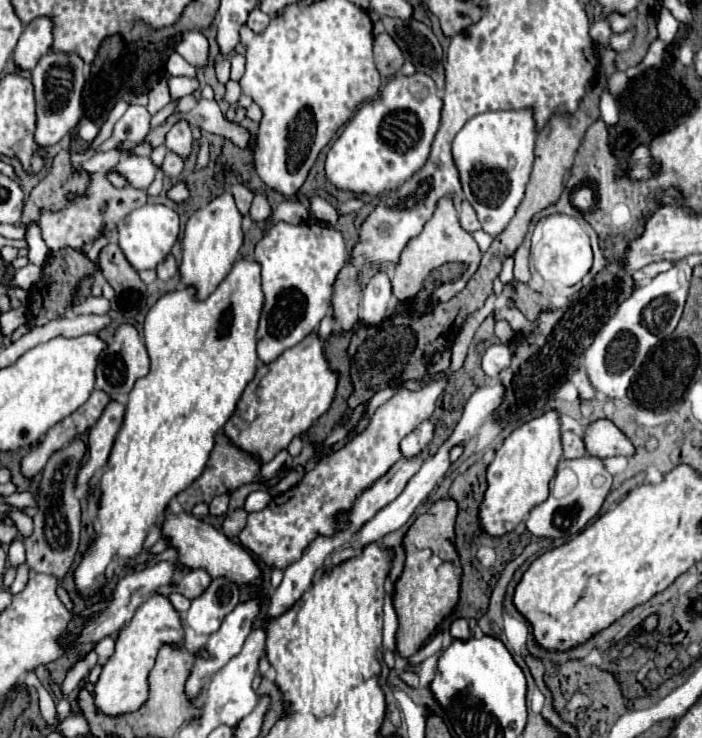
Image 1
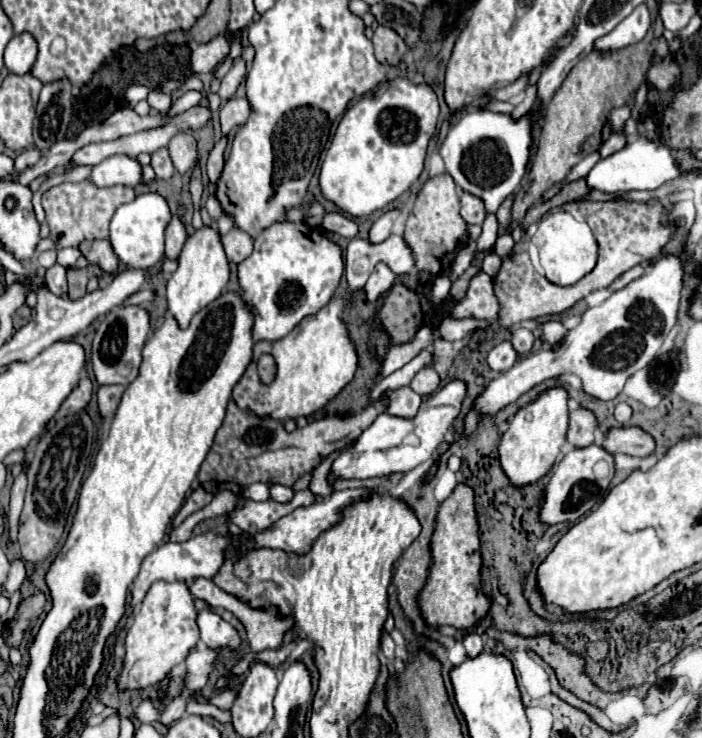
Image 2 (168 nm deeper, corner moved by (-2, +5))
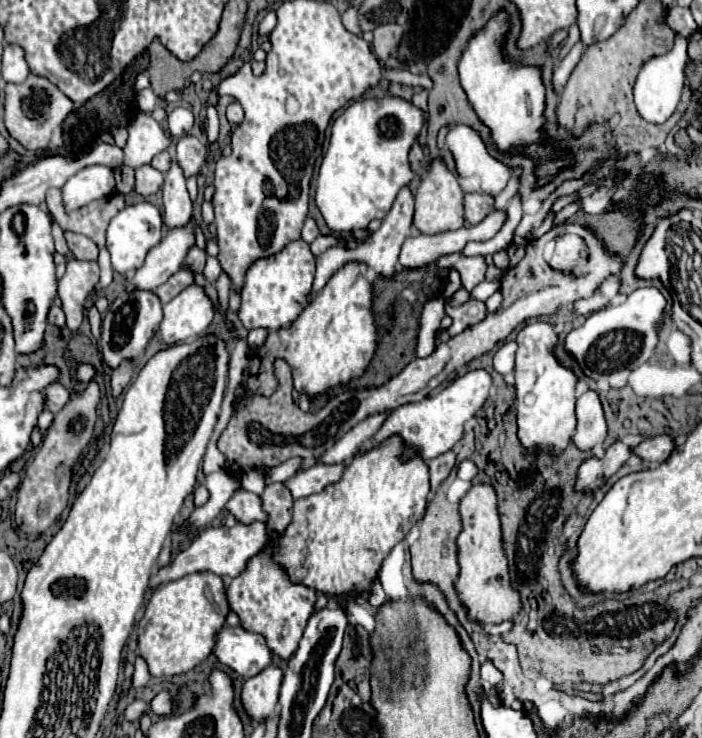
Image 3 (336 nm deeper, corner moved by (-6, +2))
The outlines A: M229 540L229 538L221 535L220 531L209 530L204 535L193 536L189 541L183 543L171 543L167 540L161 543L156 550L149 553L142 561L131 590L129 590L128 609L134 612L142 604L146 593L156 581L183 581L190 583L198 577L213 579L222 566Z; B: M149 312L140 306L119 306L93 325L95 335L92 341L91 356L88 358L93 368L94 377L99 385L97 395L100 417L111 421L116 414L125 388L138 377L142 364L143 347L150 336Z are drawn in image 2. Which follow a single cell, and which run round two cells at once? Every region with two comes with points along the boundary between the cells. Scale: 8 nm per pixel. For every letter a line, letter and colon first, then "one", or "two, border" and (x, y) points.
A: one
B: two, border (99, 386), (117, 383), (124, 388)

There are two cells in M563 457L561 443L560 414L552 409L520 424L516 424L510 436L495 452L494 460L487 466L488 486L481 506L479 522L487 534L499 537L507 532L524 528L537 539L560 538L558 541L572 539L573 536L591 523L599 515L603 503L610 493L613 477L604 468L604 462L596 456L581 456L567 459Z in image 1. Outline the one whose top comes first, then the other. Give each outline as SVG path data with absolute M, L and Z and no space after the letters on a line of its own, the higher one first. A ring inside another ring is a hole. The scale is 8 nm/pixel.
M552 409L520 424L495 452L494 460L487 466L488 486L481 506L479 522L487 534L499 537L507 532L520 530L527 514L549 496L549 485L556 475L563 457L560 414Z
M590 454L574 459L561 458L556 475L549 485L548 498L527 514L522 528L529 530L537 539L540 536L560 538L558 541L572 539L599 515L612 484L613 477L604 468L604 462L600 458Z

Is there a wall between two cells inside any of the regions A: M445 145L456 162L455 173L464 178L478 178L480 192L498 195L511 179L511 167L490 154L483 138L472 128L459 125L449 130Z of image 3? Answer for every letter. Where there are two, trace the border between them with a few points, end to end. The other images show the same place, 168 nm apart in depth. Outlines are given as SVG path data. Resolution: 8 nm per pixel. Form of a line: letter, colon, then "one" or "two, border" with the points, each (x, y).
A: one

